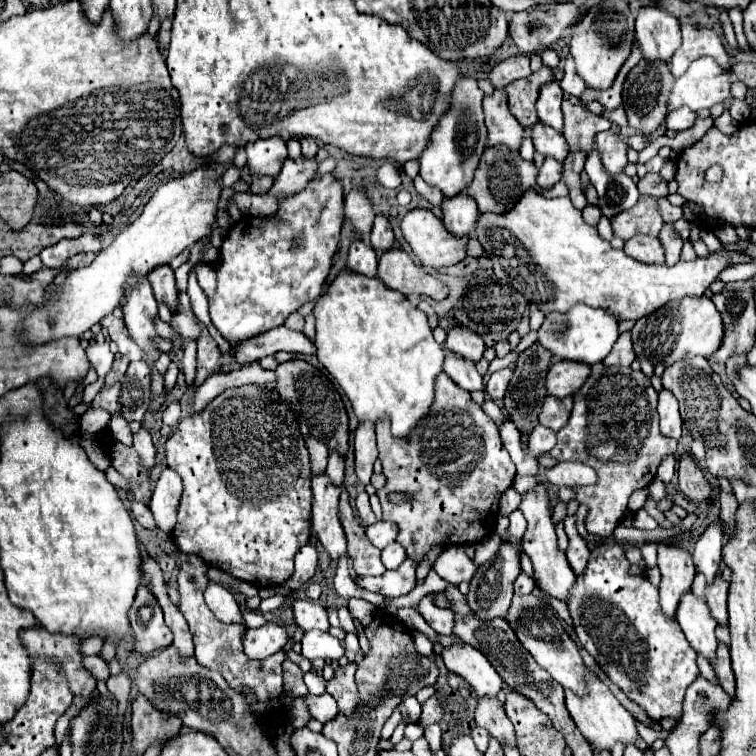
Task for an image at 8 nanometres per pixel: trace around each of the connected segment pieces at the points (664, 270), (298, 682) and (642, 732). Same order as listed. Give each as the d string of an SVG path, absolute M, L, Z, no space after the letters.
M538 191L526 193L518 205L506 215L480 215L476 223L476 237L482 243L484 251L494 263L494 275L516 287L530 303L534 303L542 313L552 311L568 311L576 303L600 305L618 321L624 319L640 319L658 311L670 301L684 299L686 295L700 297L706 293L710 283L718 277L718 273L728 267L728 259L722 253L710 253L706 259L696 261L678 261L674 267L668 265L646 265L636 259L630 259L622 249L614 249L610 241L602 239L596 227L588 225L582 219L582 213L572 205L570 197L546 199Z
M284 661L284 689L290 697L300 697L306 695L306 685L302 681L302 671L296 663Z
M639 722L636 723L636 728L639 735L645 740L648 746L650 746L658 738L666 739L666 737L672 733L672 731L656 731Z

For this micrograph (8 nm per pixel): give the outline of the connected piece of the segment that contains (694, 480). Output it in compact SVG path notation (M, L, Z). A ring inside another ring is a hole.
M690 455L680 457L680 467L678 467L678 489L680 493L690 499L690 501L708 501L712 495L708 479L702 475L700 467L694 463Z

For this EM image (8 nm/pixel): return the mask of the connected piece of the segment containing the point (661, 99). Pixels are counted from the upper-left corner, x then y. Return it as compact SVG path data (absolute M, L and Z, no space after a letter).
M640 61L626 77L624 81L624 91L622 91L622 101L624 109L628 115L628 125L636 129L642 135L648 135L658 129L658 125L666 119L666 99L670 93L670 87L674 83L674 77L670 75L670 69L666 63L648 63Z

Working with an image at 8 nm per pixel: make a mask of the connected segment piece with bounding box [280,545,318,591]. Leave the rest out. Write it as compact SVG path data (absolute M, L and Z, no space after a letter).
M304 545L298 553L296 553L296 559L294 559L294 573L288 581L280 583L280 587L288 587L288 589L298 589L302 587L312 575L314 575L314 569L316 569L316 563L318 563L318 553L314 549L314 545Z

